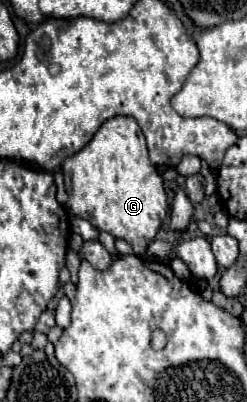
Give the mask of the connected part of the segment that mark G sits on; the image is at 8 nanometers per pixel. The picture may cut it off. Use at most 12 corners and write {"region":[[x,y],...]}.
{"region":[[136,119],[62,163],[68,209],[144,257],[168,213]]}

